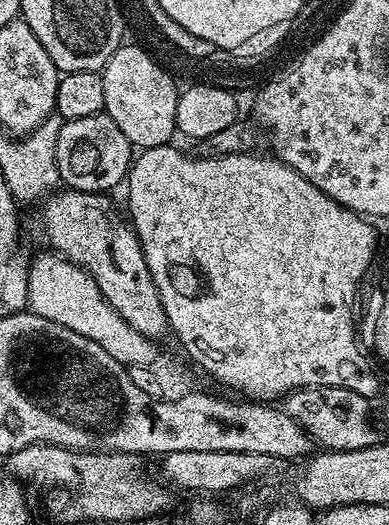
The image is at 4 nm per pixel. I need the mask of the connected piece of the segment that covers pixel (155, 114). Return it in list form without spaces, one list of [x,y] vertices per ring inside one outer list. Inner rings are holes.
[[[122,43],[100,73],[103,78],[104,112],[115,122],[115,126],[119,126],[119,130],[123,130],[123,134],[127,134],[134,149],[163,146],[174,139],[172,136],[178,131],[176,104],[179,98],[174,96],[166,76],[141,52],[129,43]]]

